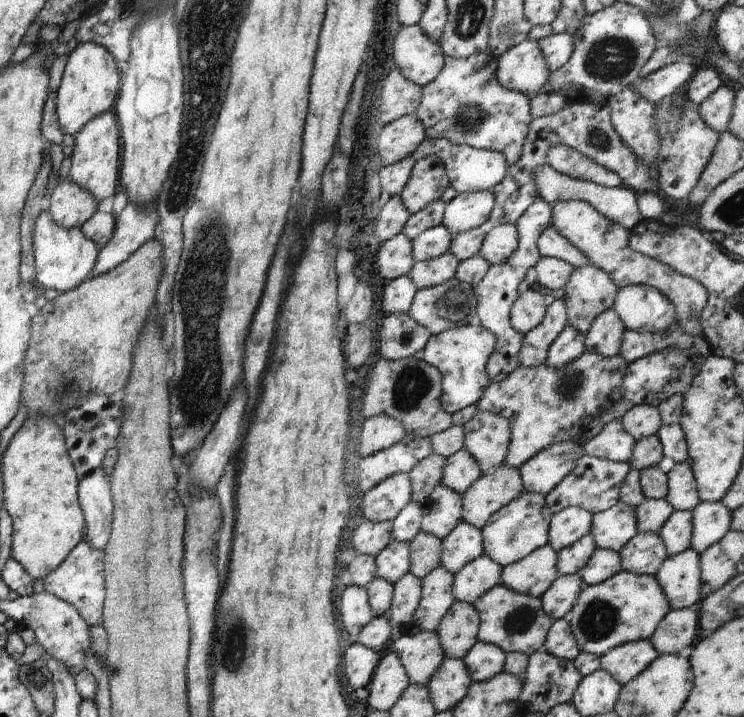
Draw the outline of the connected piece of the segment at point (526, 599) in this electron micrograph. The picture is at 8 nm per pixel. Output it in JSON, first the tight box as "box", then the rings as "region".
{"box":[473,583,553,656],"region":[[[500,583],[482,594],[473,605],[480,619],[477,640],[495,644],[505,653],[520,652],[530,656],[541,650],[553,623],[552,618],[542,610],[540,597],[514,592]]]}

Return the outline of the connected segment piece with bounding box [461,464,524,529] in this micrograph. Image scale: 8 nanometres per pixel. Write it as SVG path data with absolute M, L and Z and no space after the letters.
M500 465L492 474L480 475L462 495L461 520L481 529L498 512L524 491L520 471Z

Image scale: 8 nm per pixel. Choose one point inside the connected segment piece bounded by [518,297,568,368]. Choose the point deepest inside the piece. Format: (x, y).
(535, 343)

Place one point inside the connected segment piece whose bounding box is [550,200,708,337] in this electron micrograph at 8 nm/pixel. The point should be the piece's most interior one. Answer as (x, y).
(606, 244)

